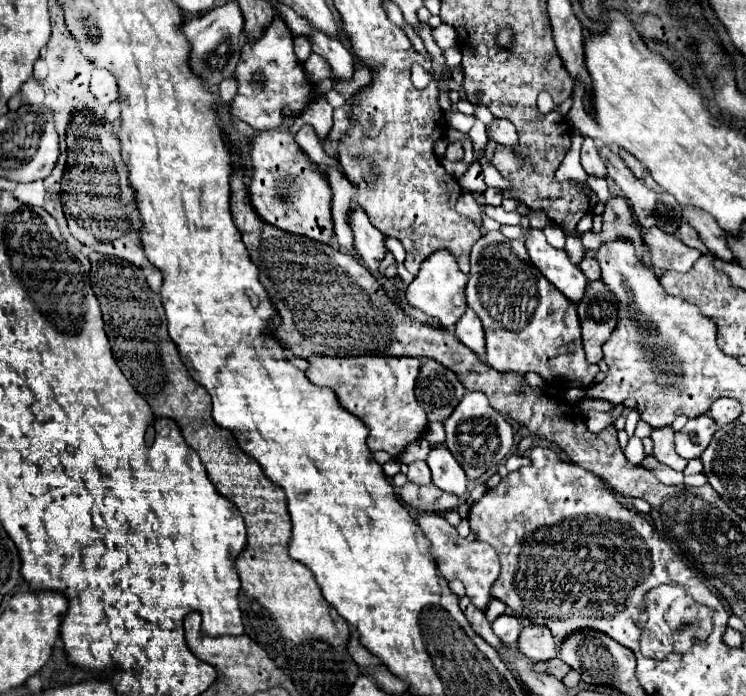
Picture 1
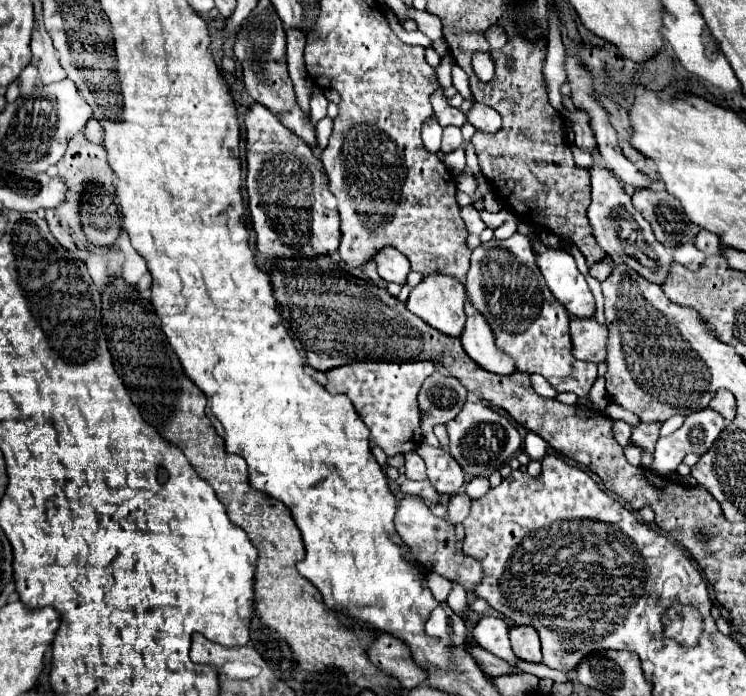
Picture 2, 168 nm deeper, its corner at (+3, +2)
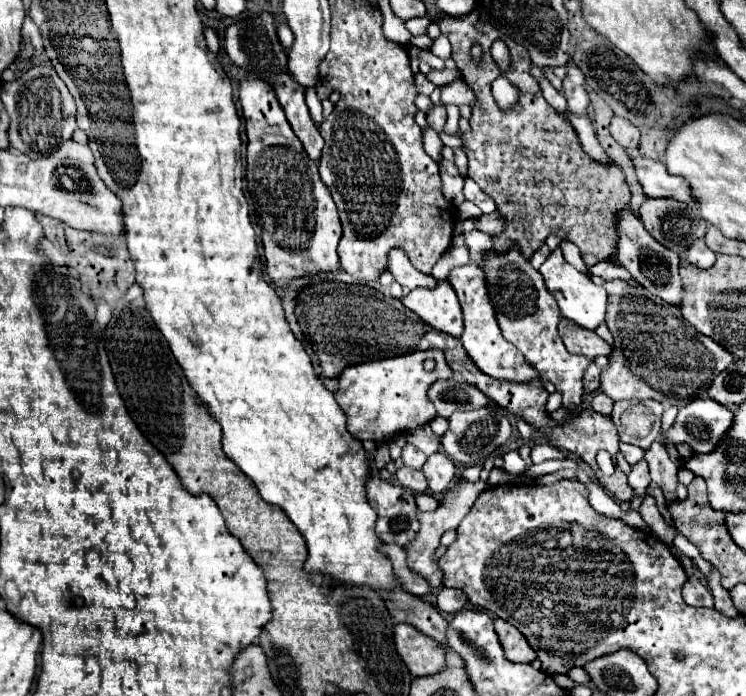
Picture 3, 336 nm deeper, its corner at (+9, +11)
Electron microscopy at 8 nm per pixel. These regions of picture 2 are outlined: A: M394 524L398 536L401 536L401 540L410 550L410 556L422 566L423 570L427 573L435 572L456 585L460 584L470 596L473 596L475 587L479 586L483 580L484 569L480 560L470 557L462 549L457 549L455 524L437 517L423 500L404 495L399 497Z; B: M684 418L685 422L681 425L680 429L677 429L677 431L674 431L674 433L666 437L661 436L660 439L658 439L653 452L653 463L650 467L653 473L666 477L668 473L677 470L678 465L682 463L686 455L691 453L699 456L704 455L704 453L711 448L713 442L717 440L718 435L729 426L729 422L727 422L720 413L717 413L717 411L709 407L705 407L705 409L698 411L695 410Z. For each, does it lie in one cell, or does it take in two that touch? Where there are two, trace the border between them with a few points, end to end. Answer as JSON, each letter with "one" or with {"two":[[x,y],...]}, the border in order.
{"A":"one","B":"one"}

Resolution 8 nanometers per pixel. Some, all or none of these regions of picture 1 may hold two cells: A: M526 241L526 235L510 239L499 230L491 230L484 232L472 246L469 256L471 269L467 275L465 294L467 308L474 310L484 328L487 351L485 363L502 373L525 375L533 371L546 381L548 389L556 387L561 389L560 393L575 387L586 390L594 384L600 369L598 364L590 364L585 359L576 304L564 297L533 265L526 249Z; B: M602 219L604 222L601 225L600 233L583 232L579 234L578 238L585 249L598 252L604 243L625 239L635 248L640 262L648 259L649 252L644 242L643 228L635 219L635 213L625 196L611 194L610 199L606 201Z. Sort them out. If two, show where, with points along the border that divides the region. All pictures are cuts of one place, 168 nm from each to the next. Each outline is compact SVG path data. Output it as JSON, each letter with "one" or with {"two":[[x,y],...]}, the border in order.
{"A":"one","B":"one"}

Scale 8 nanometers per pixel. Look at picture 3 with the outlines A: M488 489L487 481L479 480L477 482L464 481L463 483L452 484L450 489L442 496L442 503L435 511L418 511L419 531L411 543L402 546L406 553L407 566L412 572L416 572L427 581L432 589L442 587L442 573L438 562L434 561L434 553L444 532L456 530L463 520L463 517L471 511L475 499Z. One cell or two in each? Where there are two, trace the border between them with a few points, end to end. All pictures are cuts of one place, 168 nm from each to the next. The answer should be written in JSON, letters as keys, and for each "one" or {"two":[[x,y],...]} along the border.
{"A":"one"}

